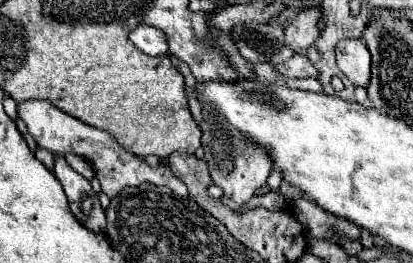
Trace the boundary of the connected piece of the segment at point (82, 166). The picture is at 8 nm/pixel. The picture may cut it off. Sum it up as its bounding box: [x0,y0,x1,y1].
[66,153,95,181]

